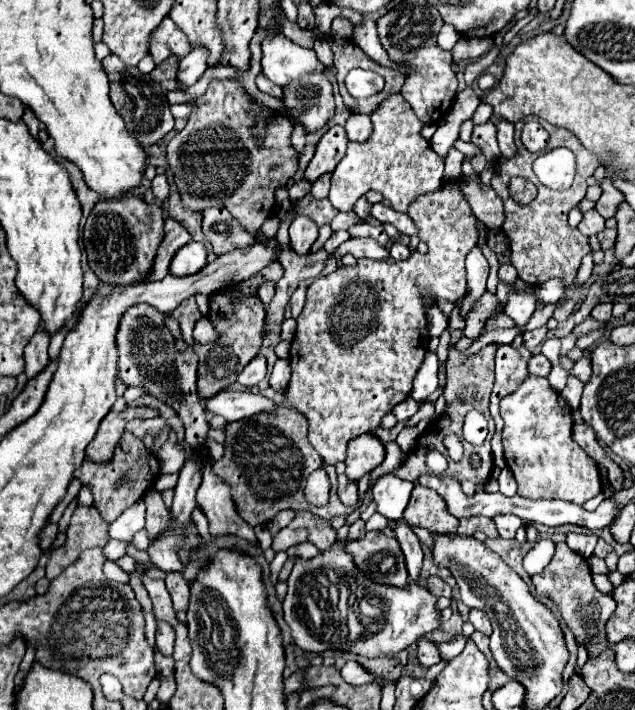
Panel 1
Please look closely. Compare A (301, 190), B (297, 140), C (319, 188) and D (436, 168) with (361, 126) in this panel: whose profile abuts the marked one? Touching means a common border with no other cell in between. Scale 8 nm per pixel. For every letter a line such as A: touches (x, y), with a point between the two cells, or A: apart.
A: apart
B: apart
C: apart
D: touches (369, 134)

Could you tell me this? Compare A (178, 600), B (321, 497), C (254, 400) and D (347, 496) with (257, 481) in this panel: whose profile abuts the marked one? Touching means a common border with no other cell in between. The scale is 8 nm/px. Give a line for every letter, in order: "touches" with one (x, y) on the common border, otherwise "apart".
A: apart
B: touches (328, 489)
C: touches (255, 414)
D: touches (340, 501)

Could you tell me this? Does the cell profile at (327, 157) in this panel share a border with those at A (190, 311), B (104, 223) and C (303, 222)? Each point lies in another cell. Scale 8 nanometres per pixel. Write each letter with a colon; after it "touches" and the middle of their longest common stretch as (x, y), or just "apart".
A: apart
B: apart
C: apart

